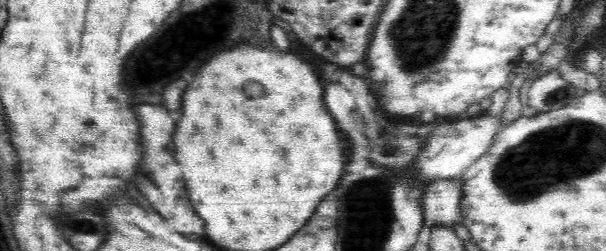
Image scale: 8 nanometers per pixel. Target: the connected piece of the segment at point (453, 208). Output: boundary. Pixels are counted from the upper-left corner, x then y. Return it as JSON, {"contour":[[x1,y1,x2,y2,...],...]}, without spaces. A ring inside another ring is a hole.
{"contour":[[463,176,452,178,439,178,424,183,423,194,423,218,425,218,425,229,445,226,454,229,455,225,460,225,464,219,462,215,463,198]]}

